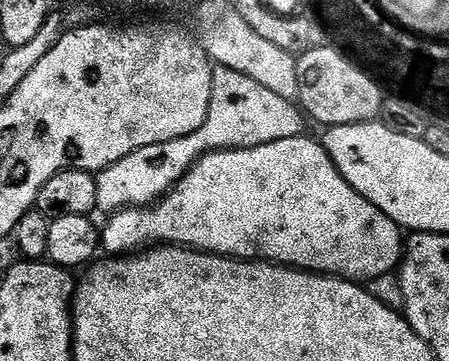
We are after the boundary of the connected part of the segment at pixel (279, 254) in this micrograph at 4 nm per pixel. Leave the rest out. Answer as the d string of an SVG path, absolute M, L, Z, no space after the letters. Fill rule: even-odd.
M309 137L299 139L287 139L286 141L274 141L266 145L258 145L241 151L211 151L209 155L203 155L187 173L176 182L175 187L158 203L146 207L125 207L123 211L117 211L111 216L108 224L102 227L102 247L109 256L123 257L129 253L135 253L141 249L147 249L153 245L175 245L177 247L190 247L193 251L206 251L210 255L223 255L229 259L243 259L245 261L263 261L275 263L286 267L295 267L302 271L311 271L317 275L331 275L347 279L361 285L367 284L369 279L393 274L399 268L400 260L404 254L405 236L402 229L382 209L378 209L366 197L362 197L342 177L340 170L334 165L334 161L328 155L323 142L316 143Z

